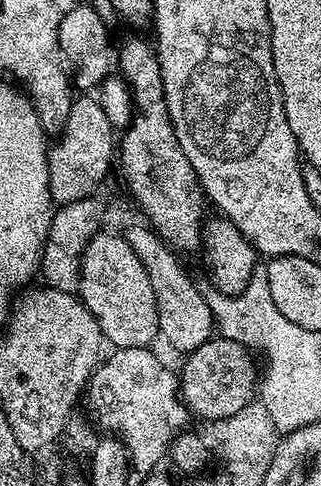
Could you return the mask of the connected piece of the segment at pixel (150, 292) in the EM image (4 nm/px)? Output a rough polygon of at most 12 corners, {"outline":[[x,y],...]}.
{"outline":[[119,233],[89,239],[78,297],[113,347],[151,347],[152,280]]}

